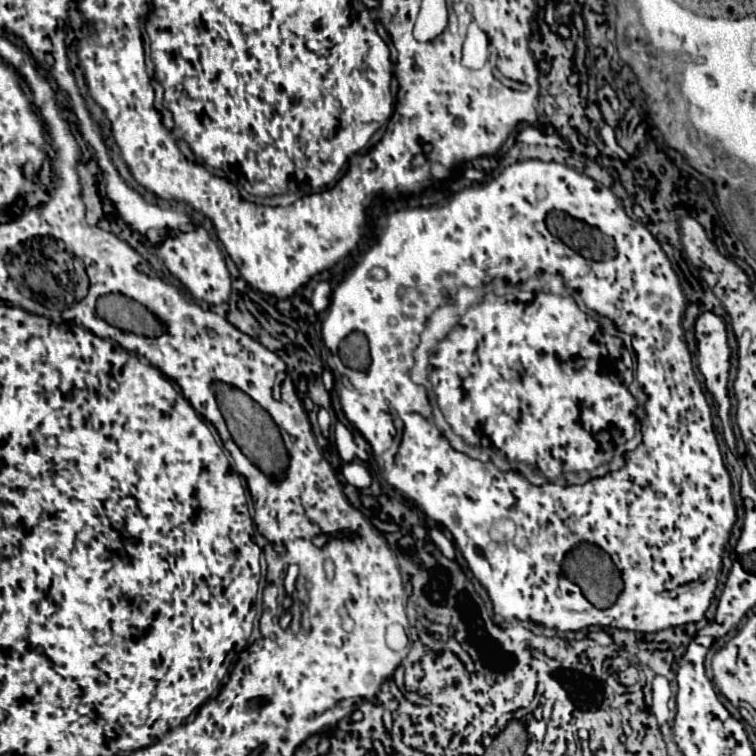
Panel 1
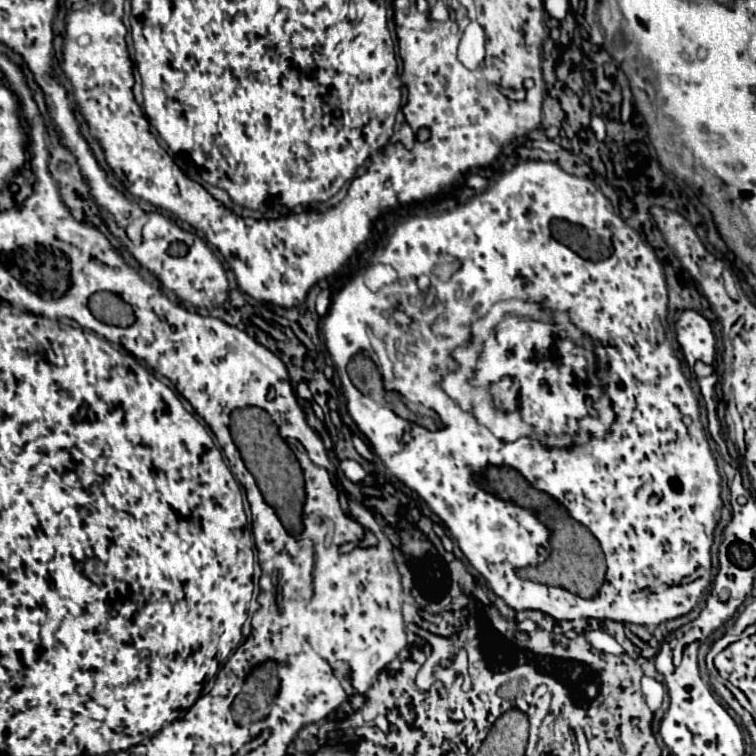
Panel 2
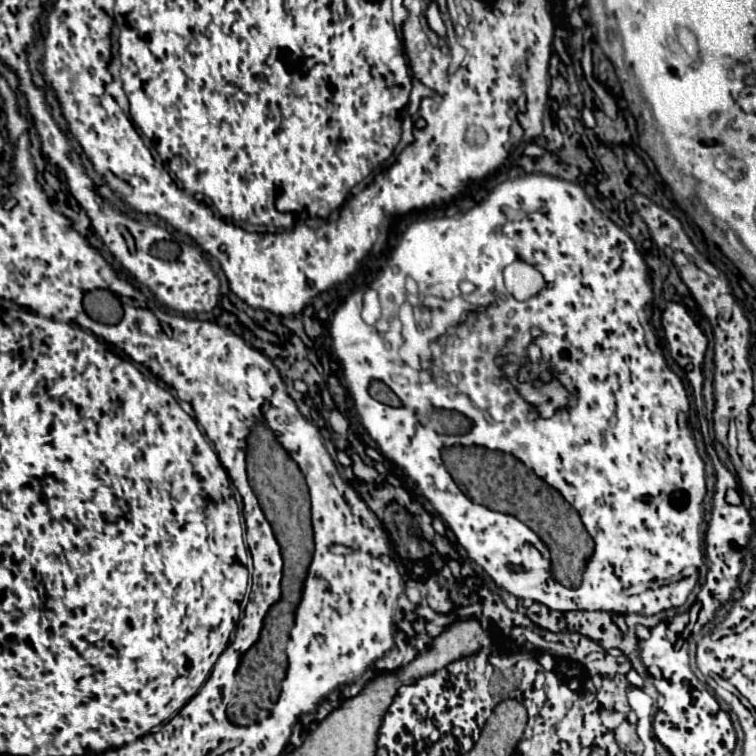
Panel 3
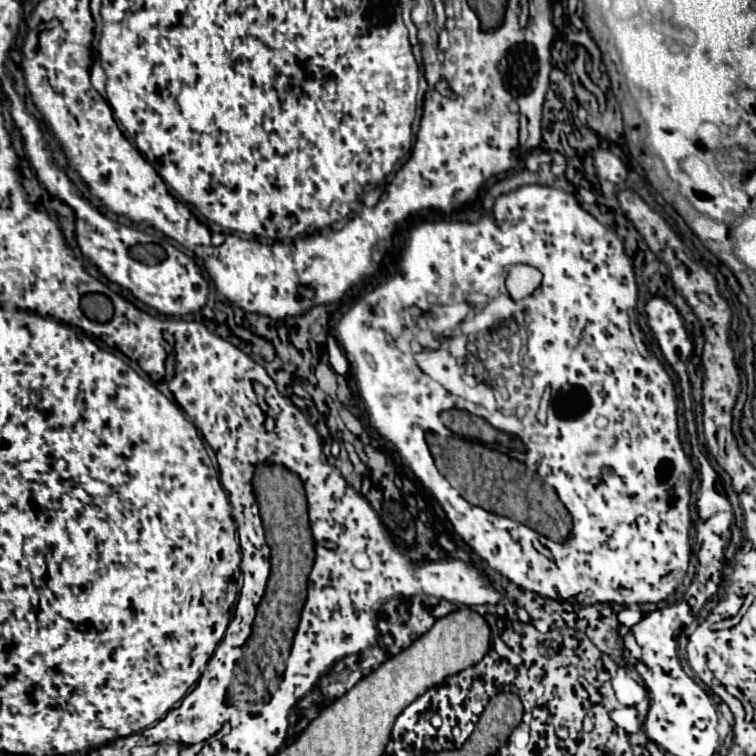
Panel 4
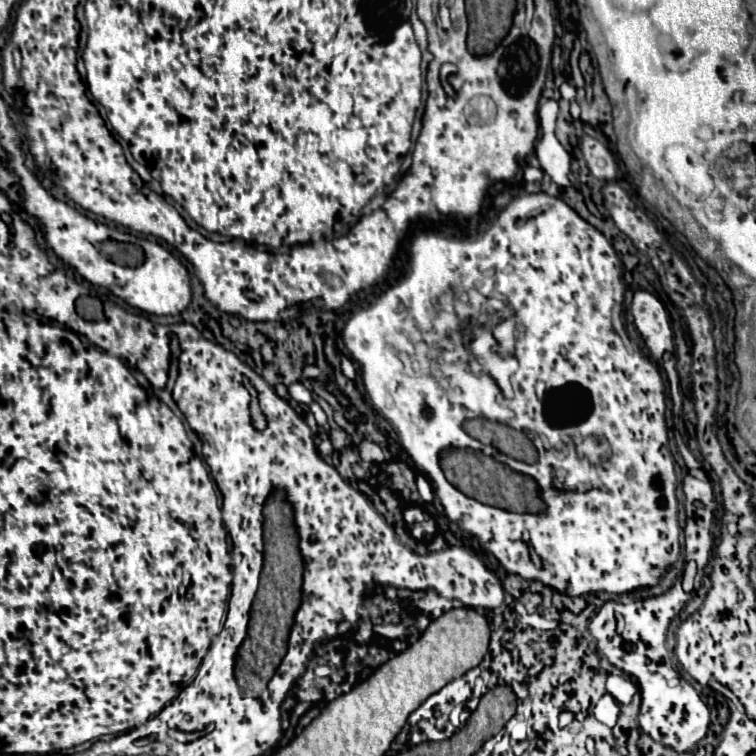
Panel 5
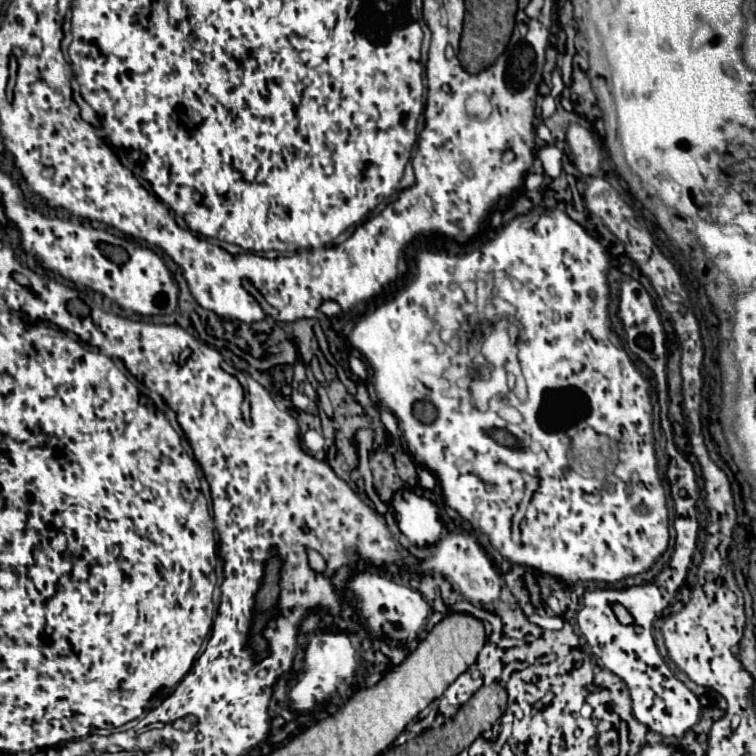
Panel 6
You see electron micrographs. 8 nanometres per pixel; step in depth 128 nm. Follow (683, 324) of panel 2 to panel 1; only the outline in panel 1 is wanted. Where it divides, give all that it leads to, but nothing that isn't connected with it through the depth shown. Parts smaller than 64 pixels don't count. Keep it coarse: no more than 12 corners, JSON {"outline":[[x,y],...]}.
{"outline":[[702,312],[694,324],[696,362],[718,406],[723,438],[736,452],[728,398],[724,320]]}

